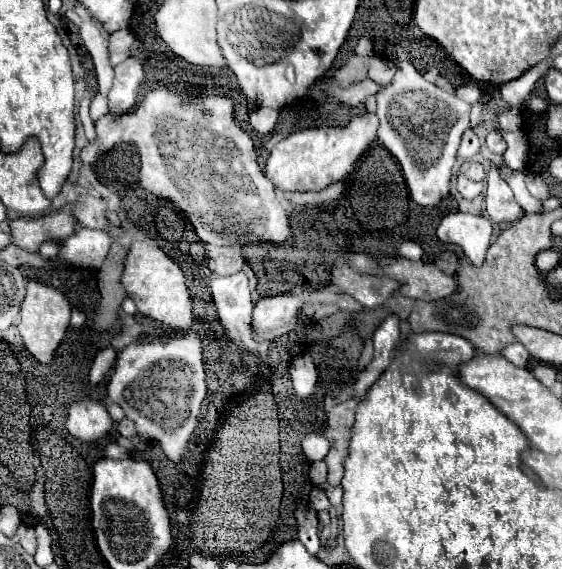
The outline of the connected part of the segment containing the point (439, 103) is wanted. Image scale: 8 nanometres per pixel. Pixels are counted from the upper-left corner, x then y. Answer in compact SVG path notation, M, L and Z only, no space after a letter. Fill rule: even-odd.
M395 43L395 76L377 92L377 116L381 126L378 140L397 158L403 176L409 186L411 198L425 208L439 206L439 202L449 194L451 170L455 164L455 154L461 142L461 136L467 128L477 128L481 124L493 124L503 112L511 110L507 102L501 100L499 90L489 92L487 102L467 104L451 92L441 90L439 86L427 82L411 63L406 48ZM421 160L433 160L429 166L419 164Z

